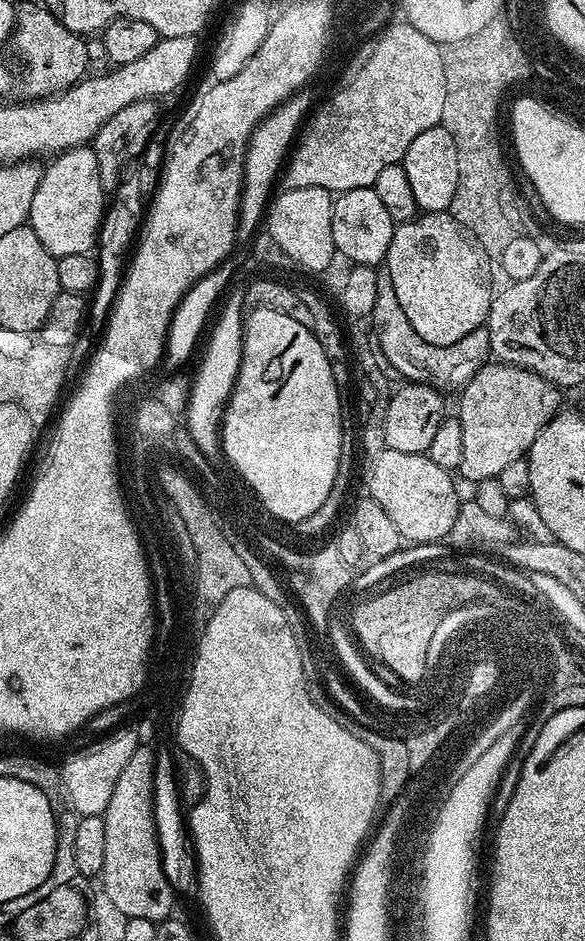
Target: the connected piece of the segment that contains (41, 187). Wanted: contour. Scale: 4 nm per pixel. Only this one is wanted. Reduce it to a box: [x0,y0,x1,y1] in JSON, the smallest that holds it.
[28,146,106,256]

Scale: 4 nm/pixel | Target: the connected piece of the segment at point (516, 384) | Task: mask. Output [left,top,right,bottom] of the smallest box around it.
[458,362,561,485]

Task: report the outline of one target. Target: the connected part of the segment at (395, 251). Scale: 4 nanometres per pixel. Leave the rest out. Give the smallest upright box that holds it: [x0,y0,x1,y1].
[386,211,494,346]

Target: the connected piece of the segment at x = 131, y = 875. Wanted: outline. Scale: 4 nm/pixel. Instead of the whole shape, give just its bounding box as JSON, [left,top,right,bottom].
[99,747,178,922]

